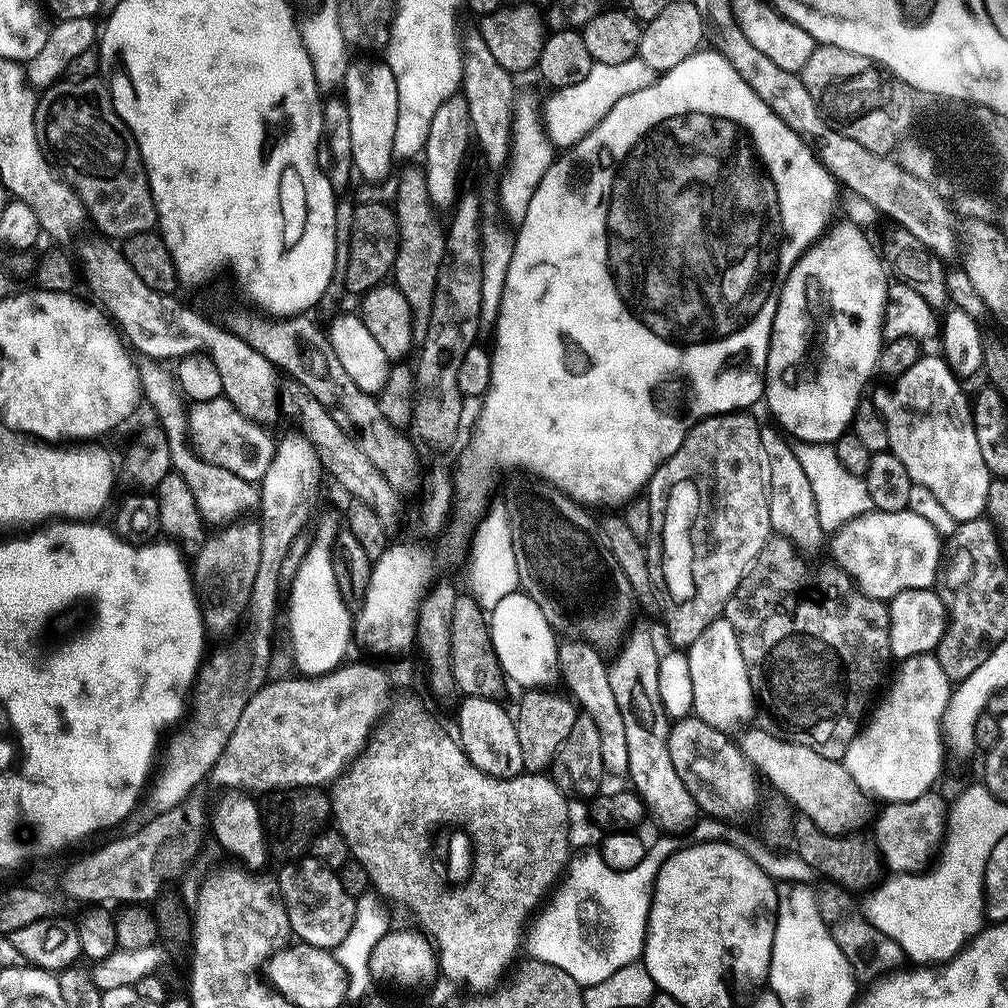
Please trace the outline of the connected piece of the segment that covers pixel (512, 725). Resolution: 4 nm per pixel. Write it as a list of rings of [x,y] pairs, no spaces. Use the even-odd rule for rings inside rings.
[[[480,690],[472,697],[472,704],[458,714],[460,736],[458,743],[468,756],[469,763],[487,776],[505,780],[524,772],[522,750],[518,746],[518,730],[511,711],[506,709],[503,699],[488,690]]]

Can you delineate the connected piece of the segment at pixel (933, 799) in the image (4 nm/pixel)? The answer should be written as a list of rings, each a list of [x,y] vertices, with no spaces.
[[[935,791],[901,804],[885,803],[875,817],[876,840],[874,847],[885,869],[892,874],[916,874],[925,867],[928,848],[937,847],[946,832],[946,801]]]

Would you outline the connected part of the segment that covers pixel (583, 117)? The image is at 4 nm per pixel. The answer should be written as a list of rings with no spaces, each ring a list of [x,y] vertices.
[[[638,58],[619,61],[604,61],[598,63],[591,73],[582,78],[581,82],[568,84],[559,87],[552,102],[556,120],[552,114],[543,117],[543,131],[547,141],[553,146],[572,146],[580,141],[590,130],[594,129],[596,124],[600,123],[604,116],[612,109],[622,98],[629,99],[643,91],[647,85],[642,79],[642,70],[644,68]]]

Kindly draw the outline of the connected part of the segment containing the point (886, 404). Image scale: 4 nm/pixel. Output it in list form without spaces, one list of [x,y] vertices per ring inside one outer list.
[[[919,362],[908,372],[895,377],[889,384],[892,385],[889,388],[887,385],[882,392],[882,407],[890,422],[893,449],[906,462],[913,477],[930,485],[934,494],[938,494],[938,498],[946,504],[946,510],[950,510],[953,521],[980,520],[984,515],[984,503],[990,481],[986,466],[982,462],[982,450],[978,442],[977,405],[964,397],[965,391],[961,385],[940,362]]]

